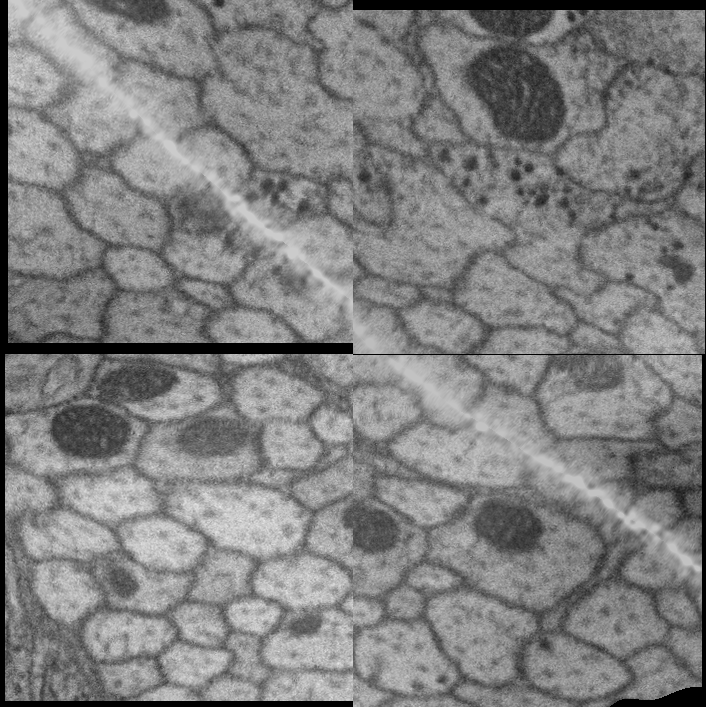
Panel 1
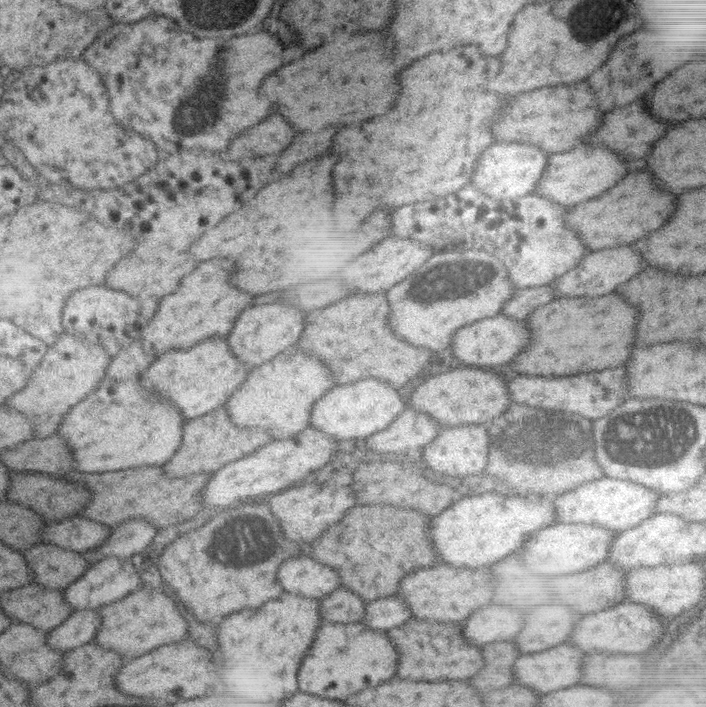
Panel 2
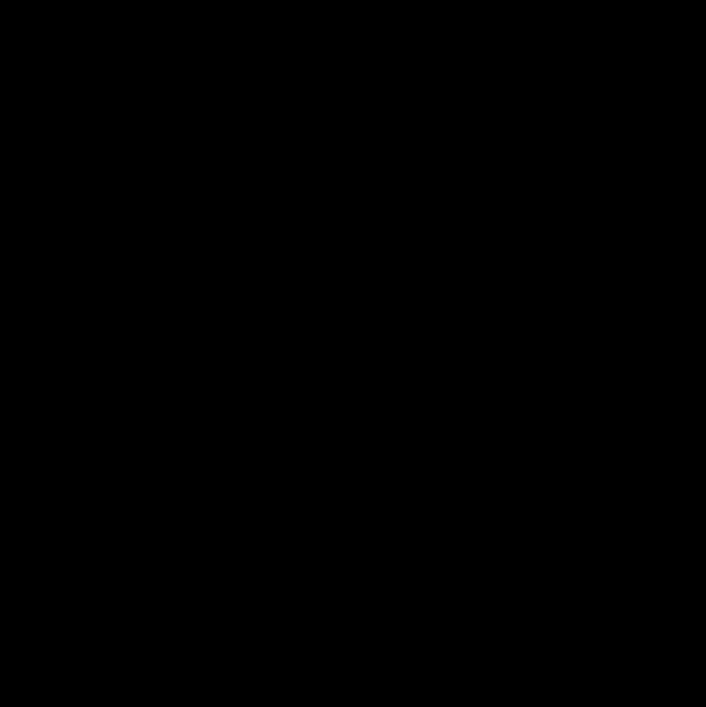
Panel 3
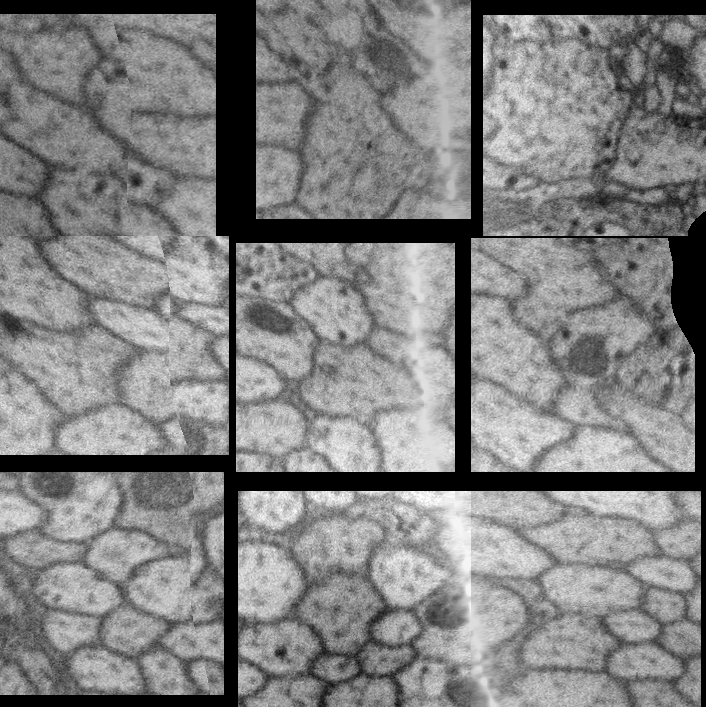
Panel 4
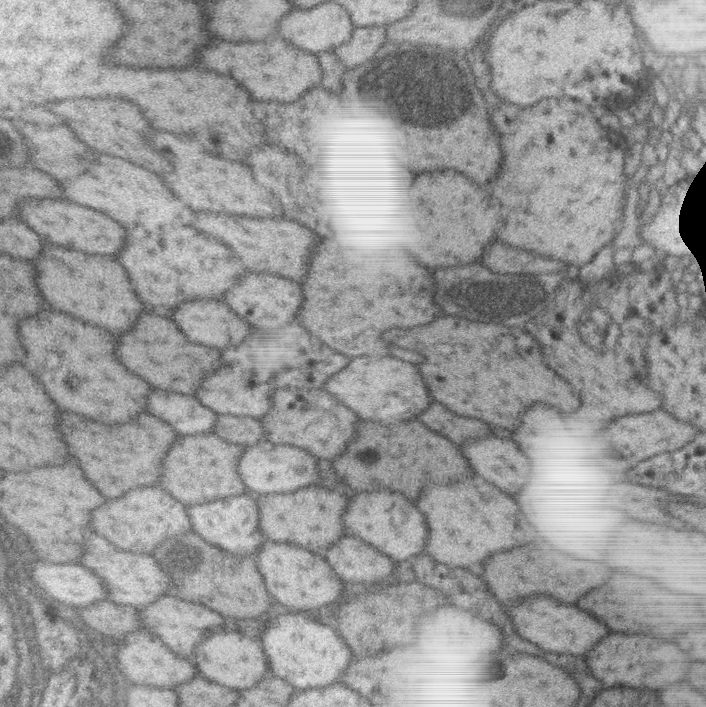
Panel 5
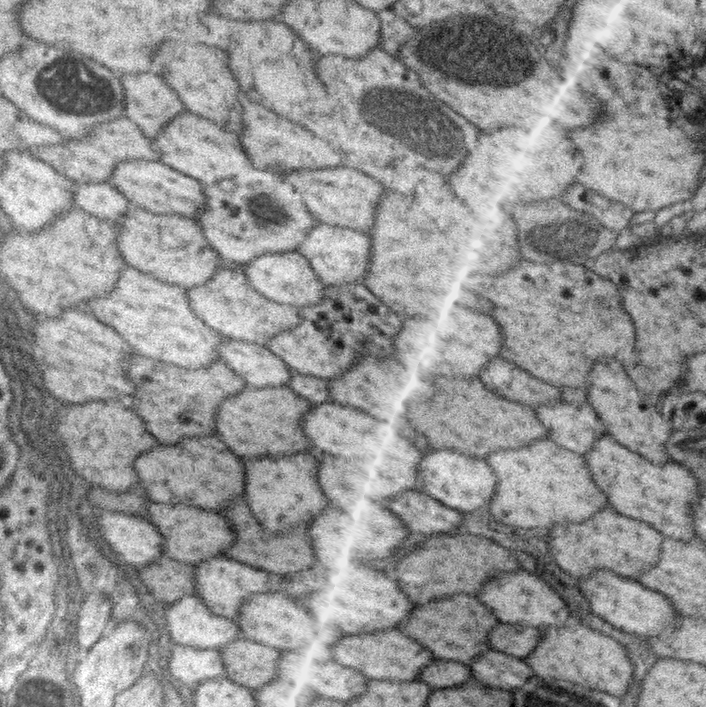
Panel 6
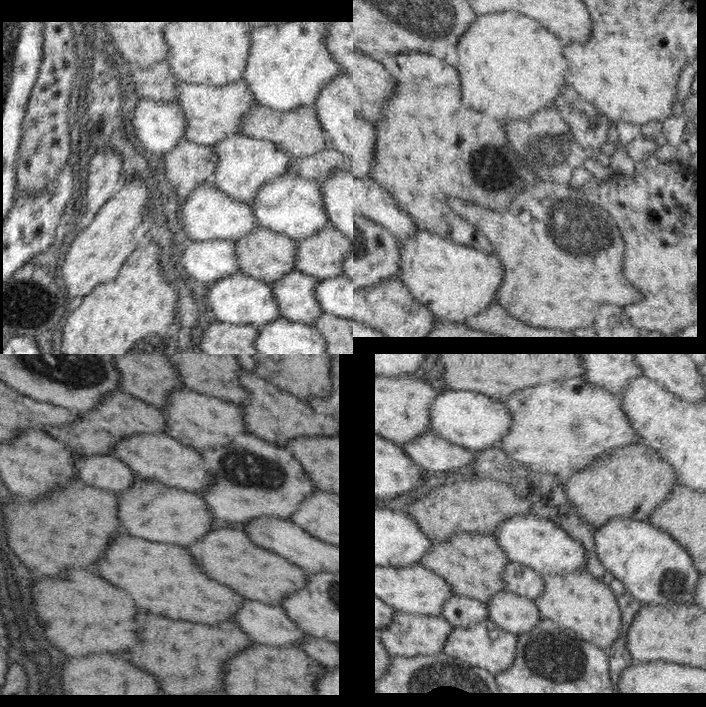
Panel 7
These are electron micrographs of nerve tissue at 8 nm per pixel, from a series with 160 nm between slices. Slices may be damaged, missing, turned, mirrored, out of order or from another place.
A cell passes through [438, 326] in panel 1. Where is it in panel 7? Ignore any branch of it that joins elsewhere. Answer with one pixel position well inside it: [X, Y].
[612, 369]

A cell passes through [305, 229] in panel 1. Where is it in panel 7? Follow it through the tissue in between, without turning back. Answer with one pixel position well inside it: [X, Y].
[457, 284]

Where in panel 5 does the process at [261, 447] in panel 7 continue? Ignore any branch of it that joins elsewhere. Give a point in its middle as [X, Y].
[166, 268]

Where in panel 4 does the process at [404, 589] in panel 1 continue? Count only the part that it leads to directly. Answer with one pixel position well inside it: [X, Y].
[376, 658]

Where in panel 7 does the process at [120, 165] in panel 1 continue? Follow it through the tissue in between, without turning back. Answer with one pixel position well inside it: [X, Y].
[282, 537]

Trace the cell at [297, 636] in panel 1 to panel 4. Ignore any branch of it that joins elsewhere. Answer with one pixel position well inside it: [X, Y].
[296, 703]

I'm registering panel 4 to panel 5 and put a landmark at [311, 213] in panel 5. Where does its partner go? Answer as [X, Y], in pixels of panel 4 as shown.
[341, 92]

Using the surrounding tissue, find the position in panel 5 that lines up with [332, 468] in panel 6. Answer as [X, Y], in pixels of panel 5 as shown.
[294, 511]

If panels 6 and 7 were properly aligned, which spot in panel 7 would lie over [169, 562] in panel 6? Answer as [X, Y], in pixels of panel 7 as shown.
[159, 138]

